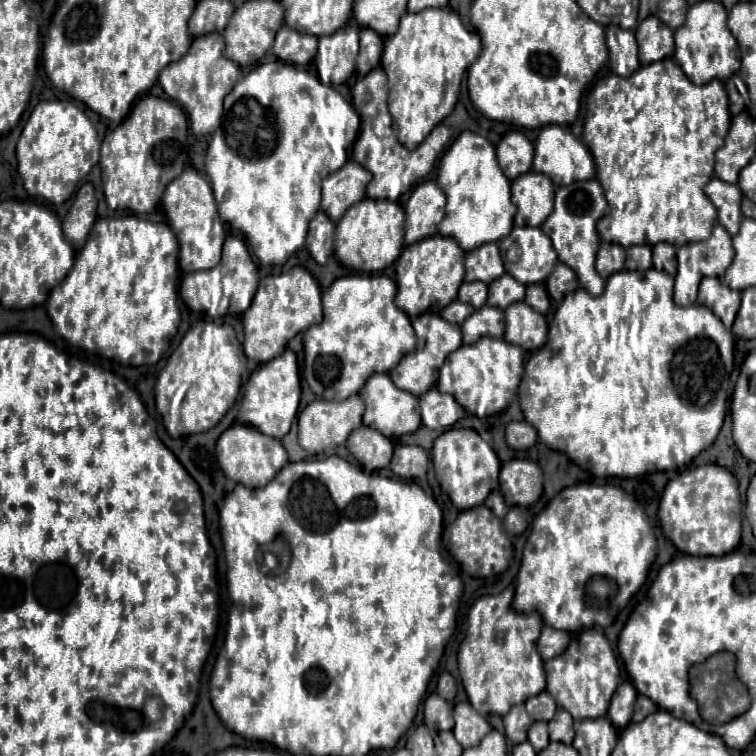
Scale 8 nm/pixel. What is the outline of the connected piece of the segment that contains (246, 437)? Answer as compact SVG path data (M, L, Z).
M233 424L229 430L225 430L217 440L215 454L217 454L217 462L221 470L225 472L225 476L247 488L265 486L287 464L287 452L281 440L265 436L247 424Z

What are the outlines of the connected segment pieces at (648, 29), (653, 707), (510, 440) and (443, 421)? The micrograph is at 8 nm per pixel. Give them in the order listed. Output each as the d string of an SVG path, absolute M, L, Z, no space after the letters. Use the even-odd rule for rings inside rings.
M651 16L641 21L635 37L638 43L640 62L659 62L673 56L675 50L674 32L657 18Z
M639 694L637 696L637 706L635 706L635 718L633 718L633 722L641 722L643 718L647 718L647 714L653 714L653 712L657 712L657 704L651 702L647 696Z
M509 422L505 440L513 450L527 450L537 442L537 430L529 422Z
M437 388L419 396L421 406L421 420L427 428L449 428L457 420L465 416L465 410L457 404L451 394L443 394Z

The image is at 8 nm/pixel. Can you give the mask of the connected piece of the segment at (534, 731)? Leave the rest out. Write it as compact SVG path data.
M533 722L529 728L529 742L537 752L541 752L549 744L549 734L547 734L547 722Z

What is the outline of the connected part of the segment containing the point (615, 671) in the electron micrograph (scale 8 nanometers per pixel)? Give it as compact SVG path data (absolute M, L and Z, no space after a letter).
M599 630L575 634L563 654L545 662L547 692L561 708L571 712L573 720L605 716L615 688L619 686L619 664L609 640Z

